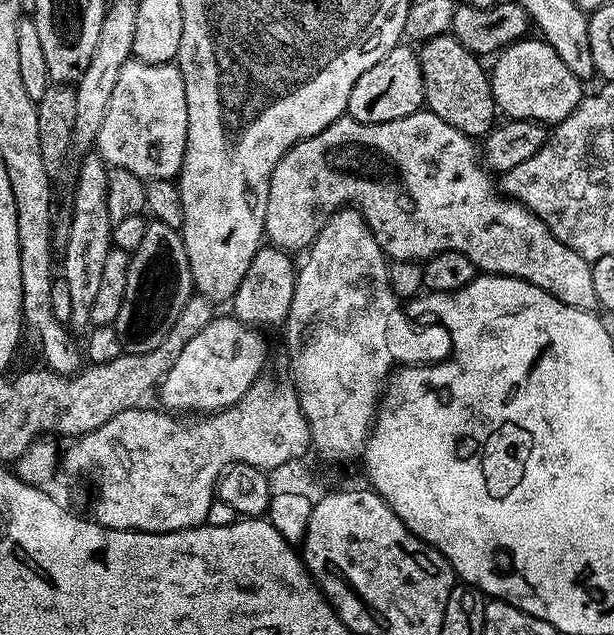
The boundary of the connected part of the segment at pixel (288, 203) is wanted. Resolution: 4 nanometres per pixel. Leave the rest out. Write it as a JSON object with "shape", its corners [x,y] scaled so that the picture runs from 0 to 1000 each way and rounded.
{"shape":[[[686,173],[668,180],[668,183],[671,189],[648,186],[651,195],[640,195],[640,192],[591,195],[562,180],[554,187],[546,189],[537,198],[531,198],[531,205],[524,205],[518,211],[511,211],[497,220],[487,220],[458,249],[453,261],[446,261],[446,274],[440,280],[436,317],[433,318],[433,343],[430,345],[432,373],[456,392],[477,394],[476,391],[489,389],[493,392],[497,387],[507,386],[511,376],[507,364],[503,367],[495,365],[500,359],[510,357],[508,361],[513,361],[523,348],[539,340],[549,328],[573,323],[586,329],[586,334],[593,340],[593,348],[606,359],[612,376],[617,378],[619,389],[625,394],[625,402],[640,411],[666,413],[664,409],[682,409],[682,413],[692,413],[707,402],[720,400],[721,395],[749,395],[764,408],[770,420],[783,430],[806,431],[809,435],[842,435],[845,441],[855,441],[870,450],[876,450],[883,457],[889,457],[902,469],[909,469],[915,477],[925,479],[932,485],[948,485],[953,488],[969,487],[972,477],[967,463],[966,439],[963,436],[963,414],[950,409],[935,394],[928,394],[928,387],[922,387],[909,375],[902,375],[899,364],[865,331],[855,328],[852,321],[844,321],[839,315],[822,312],[816,307],[809,291],[808,296],[801,291],[800,280],[803,282],[803,279],[779,257],[777,241],[775,246],[769,241],[770,222],[764,216],[756,214],[739,198],[728,197],[726,192],[713,186],[712,180],[707,180],[704,175]]]}

